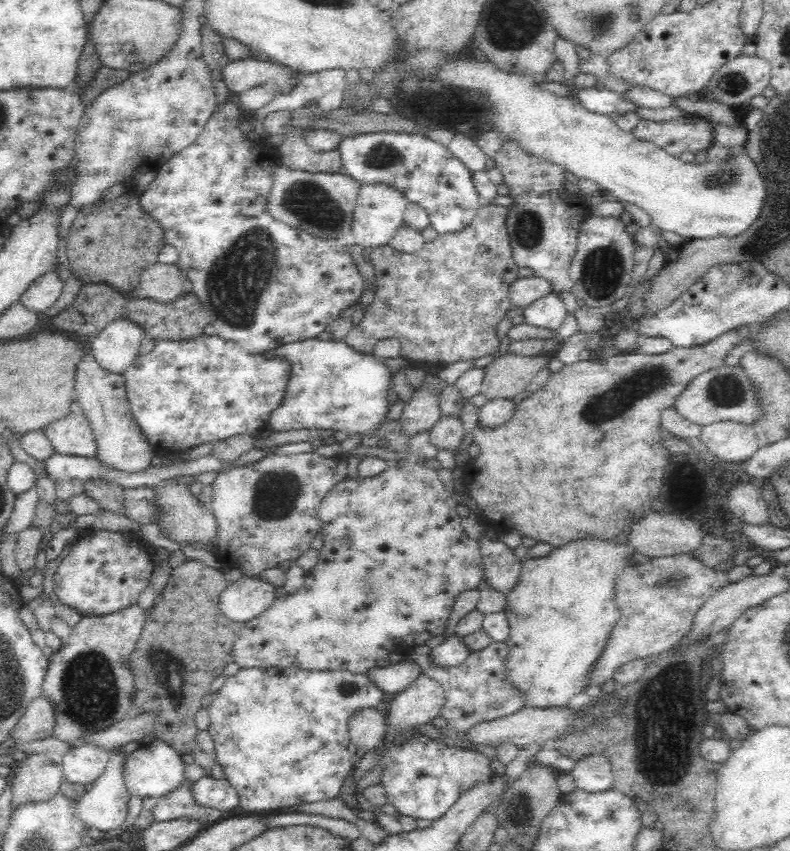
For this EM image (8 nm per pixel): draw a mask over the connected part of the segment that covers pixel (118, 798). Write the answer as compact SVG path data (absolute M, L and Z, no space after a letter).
M121 748L110 751L110 761L107 762L105 772L91 784L88 790L80 800L75 801L72 815L76 821L88 827L88 829L98 829L102 832L109 832L110 830L118 830L126 822L128 815L128 801L130 794L124 784L121 768L126 755L121 752Z

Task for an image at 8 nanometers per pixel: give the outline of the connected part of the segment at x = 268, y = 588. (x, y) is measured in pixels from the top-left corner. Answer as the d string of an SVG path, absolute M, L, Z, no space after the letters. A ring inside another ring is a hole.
M243 575L224 587L219 609L226 618L244 624L261 615L275 601L274 589L274 585L260 576Z

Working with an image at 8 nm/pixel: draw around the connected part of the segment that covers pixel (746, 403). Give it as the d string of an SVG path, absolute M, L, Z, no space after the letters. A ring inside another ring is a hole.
M722 363L695 376L678 395L673 405L682 416L700 426L726 421L753 425L764 416L764 401L760 397L760 387L756 387L754 379L740 364L734 366Z

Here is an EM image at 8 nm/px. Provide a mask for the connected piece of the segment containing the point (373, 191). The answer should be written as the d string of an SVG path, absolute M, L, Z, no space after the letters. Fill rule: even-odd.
M361 184L353 212L352 230L358 248L380 248L386 246L404 225L404 212L408 202L391 186Z

